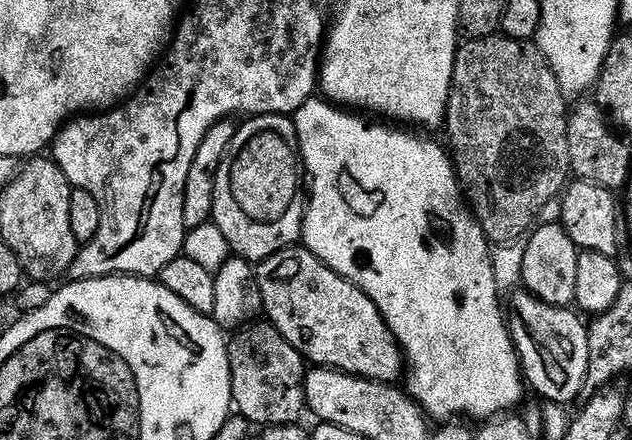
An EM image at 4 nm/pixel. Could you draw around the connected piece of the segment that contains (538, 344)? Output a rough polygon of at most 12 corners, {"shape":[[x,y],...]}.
{"shape":[[523,291],[519,363],[544,402],[570,406],[589,371],[578,312]]}

